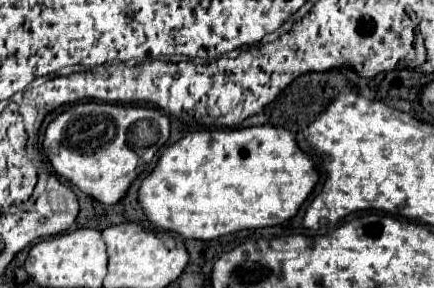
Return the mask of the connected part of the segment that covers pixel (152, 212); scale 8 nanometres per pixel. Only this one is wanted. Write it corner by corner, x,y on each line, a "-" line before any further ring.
251,126
237,130
201,130
161,150
157,166
139,186
137,200
151,224
183,238
213,240
247,228
275,226
293,218
311,194
317,178
313,162
297,148
295,136
283,128

